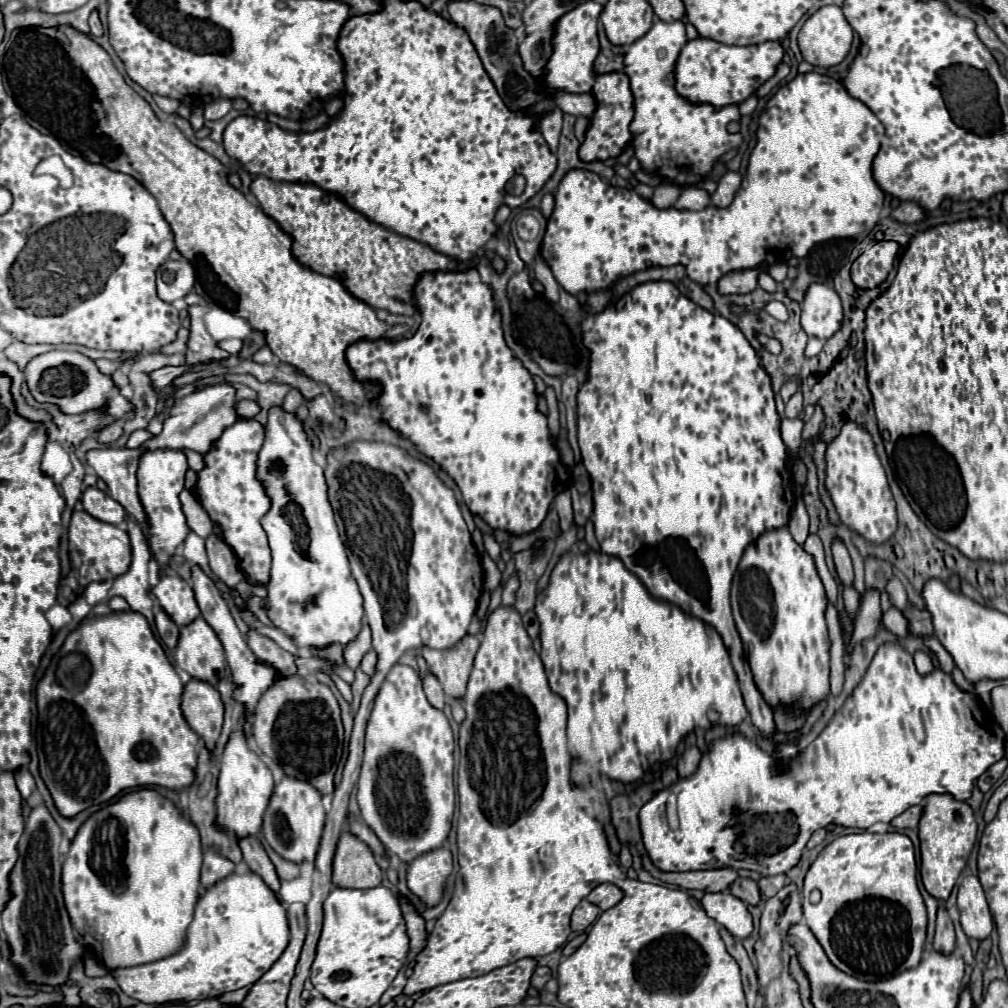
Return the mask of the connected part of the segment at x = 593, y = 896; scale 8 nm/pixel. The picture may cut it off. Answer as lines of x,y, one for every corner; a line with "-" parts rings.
602,883
588,895
588,901
598,905
602,911
606,911
606,909
614,907
622,897
624,897
624,893
620,887
612,885
612,883

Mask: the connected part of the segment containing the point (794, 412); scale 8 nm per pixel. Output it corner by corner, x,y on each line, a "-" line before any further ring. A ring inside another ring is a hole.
798,389
798,391
788,399
786,409
784,409
784,415
786,415
786,417
798,417
798,415
802,413
802,409
804,409
804,405
802,405
802,391

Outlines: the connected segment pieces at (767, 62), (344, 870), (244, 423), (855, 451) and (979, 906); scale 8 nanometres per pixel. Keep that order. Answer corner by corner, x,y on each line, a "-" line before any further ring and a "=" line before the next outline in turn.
698,37
688,41
676,63
676,89
692,103
712,103
714,107
738,105
764,85
780,65
784,49
778,41
764,41
750,47
724,45
712,39
=
352,833
340,835
334,855
332,883
350,889
370,889
382,883
382,871
376,865
370,847
=
238,419
234,425
226,427
212,449
204,455
204,467
198,471
198,481
194,487
194,497
208,511
210,519
222,531
224,541
232,547
238,557
240,571
250,583
268,585
270,581
270,547
266,531
260,519
270,509
270,497
264,485
256,479
258,451
264,443
264,425
256,419
=
846,421
836,439
832,439
824,453
826,459
826,481
824,487
832,497
840,521
862,535
868,543
880,545
888,541
896,527
896,503
890,493
884,467
876,455
872,435
854,421
=
968,875
960,879
956,905
960,909
960,925
968,937
974,937
980,941
990,935
990,931
994,929
994,923
978,877

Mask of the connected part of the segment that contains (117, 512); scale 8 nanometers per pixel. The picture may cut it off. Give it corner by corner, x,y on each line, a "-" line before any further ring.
86,487
86,491
82,493
82,505
92,517
104,523
118,525
126,519
124,507
118,501
114,501
108,493
100,491
98,487

